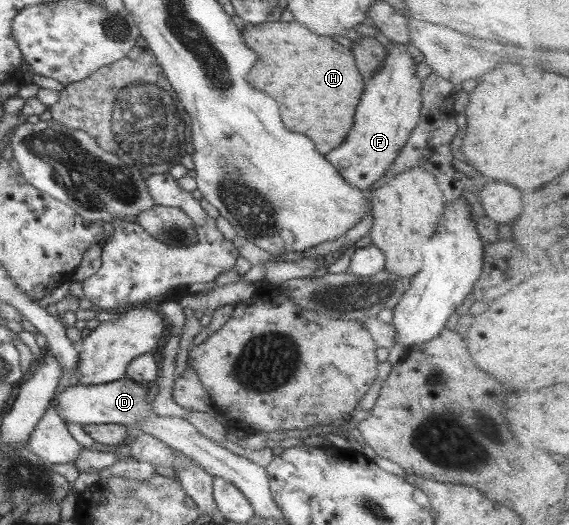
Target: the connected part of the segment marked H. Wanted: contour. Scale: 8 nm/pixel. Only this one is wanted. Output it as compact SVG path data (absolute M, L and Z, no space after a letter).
M267 20L258 25L248 23L245 24L242 34L247 42L246 45L251 50L255 50L259 58L253 70L249 70L247 82L257 90L267 92L279 102L281 118L287 130L309 136L315 142L319 154L327 154L333 148L337 148L347 138L347 132L353 126L353 114L355 114L355 108L359 104L359 98L365 86L363 76L359 76L357 72L353 52L337 44L331 37L323 38L323 36L313 34L309 28L295 20L291 22Z

